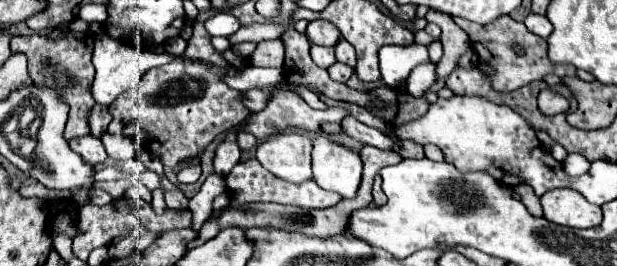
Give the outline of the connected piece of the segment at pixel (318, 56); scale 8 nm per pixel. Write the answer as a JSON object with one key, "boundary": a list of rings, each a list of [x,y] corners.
{"boundary":[[[311,44],[311,58],[319,68],[329,68],[331,64],[337,62],[335,54],[333,54],[333,48],[317,46],[317,44]]]}

